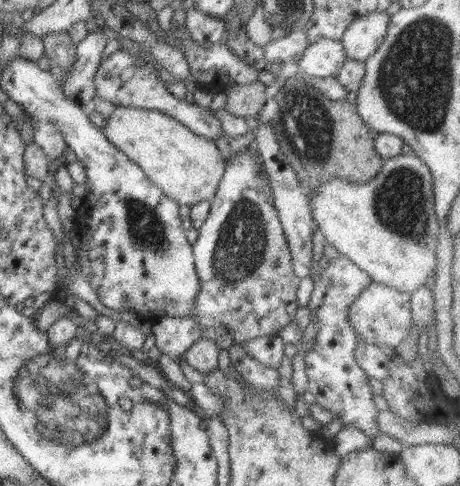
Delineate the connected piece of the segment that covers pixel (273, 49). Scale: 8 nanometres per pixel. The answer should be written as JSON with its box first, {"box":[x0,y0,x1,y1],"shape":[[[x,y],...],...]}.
{"box":[264,30,309,65],"shape":[[[296,30],[264,46],[264,62],[281,65],[283,62],[292,61],[296,55],[302,55],[309,45],[306,30]]]}

